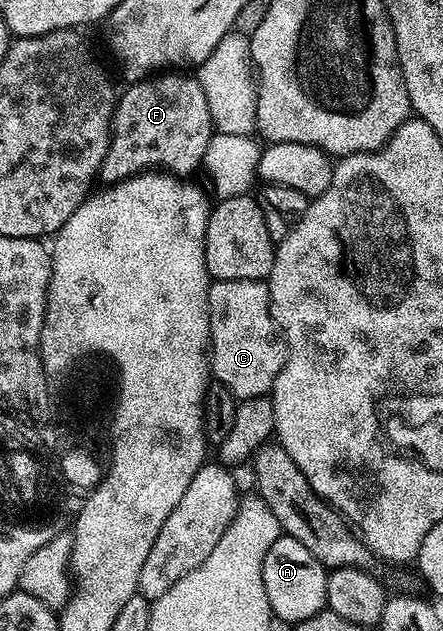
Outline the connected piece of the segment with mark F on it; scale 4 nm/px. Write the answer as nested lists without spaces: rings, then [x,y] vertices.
[[[169,71],[164,75],[153,75],[148,79],[139,81],[128,86],[129,90],[125,94],[118,96],[115,101],[115,108],[113,110],[113,123],[109,135],[109,150],[101,164],[101,171],[99,174],[100,180],[105,183],[116,183],[118,181],[126,181],[129,177],[135,177],[138,174],[144,174],[146,171],[164,171],[166,174],[172,175],[177,179],[185,179],[189,176],[188,173],[193,173],[202,168],[205,156],[207,155],[207,143],[211,143],[214,135],[213,120],[211,119],[211,111],[207,107],[207,95],[203,95],[203,87],[198,83],[196,76],[189,75],[184,77],[184,72]]]

